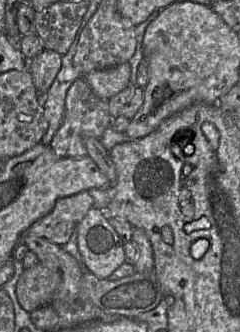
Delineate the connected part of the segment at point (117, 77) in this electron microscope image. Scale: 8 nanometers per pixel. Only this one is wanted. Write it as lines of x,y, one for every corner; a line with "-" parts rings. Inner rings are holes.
130,63
94,70
83,75
83,78
99,98
109,100
130,84

